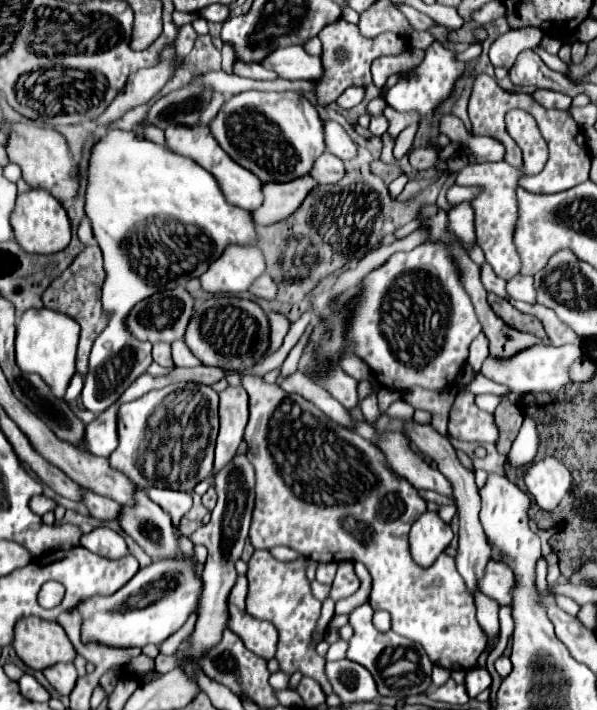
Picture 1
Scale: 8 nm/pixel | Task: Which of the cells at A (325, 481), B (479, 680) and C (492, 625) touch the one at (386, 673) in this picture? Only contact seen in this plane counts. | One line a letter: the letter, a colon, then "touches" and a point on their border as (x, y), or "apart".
A: touches (415, 642)
B: apart
C: apart

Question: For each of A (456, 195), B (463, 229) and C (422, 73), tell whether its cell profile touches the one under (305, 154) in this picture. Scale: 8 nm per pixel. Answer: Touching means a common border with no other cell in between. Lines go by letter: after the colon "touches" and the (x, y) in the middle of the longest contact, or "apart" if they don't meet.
A: apart
B: apart
C: apart

